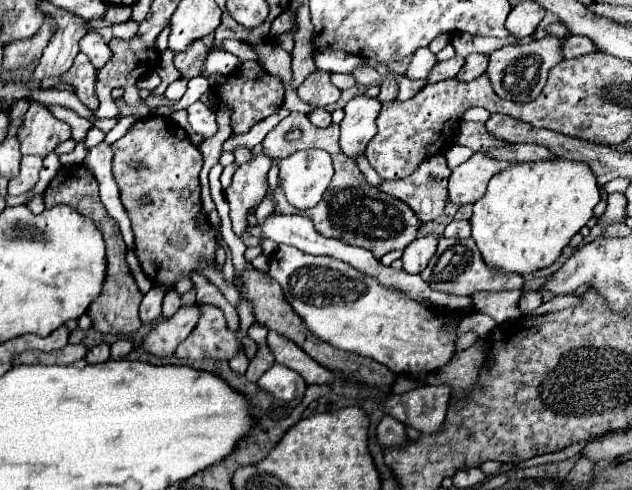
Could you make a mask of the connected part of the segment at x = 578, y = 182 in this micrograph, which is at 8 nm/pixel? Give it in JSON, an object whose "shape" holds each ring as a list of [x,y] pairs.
{"shape":[[[555,158],[553,162],[513,162],[501,174],[495,174],[489,182],[489,190],[475,202],[475,212],[470,219],[472,238],[483,256],[483,262],[493,272],[529,274],[551,266],[569,240],[591,220],[593,208],[601,200],[593,172],[583,162],[569,162]]]}

